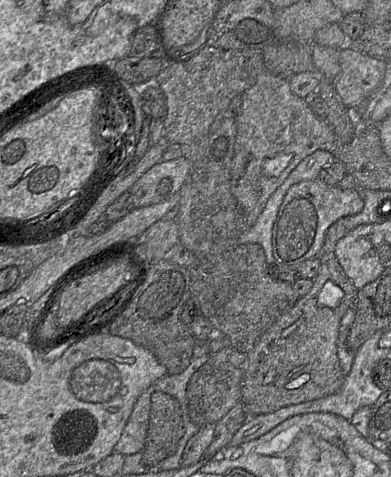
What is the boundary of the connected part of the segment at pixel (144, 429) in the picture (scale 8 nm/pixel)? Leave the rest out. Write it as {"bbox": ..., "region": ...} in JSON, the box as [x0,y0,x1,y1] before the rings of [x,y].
{"bbox":[115,385,154,456],"region":[[[152,385],[136,400],[121,437],[115,445],[115,452],[128,456],[143,450],[149,428],[151,396],[154,392]]]}

